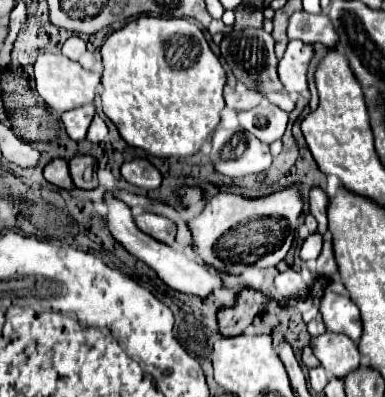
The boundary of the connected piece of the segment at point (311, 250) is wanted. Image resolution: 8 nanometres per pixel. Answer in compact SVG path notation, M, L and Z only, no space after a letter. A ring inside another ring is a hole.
M311 234L311 236L303 242L303 246L301 246L301 250L299 250L301 260L317 258L319 252L321 252L321 246L323 246L323 238L321 238L321 234ZM311 238L313 238L313 240L311 240Z

